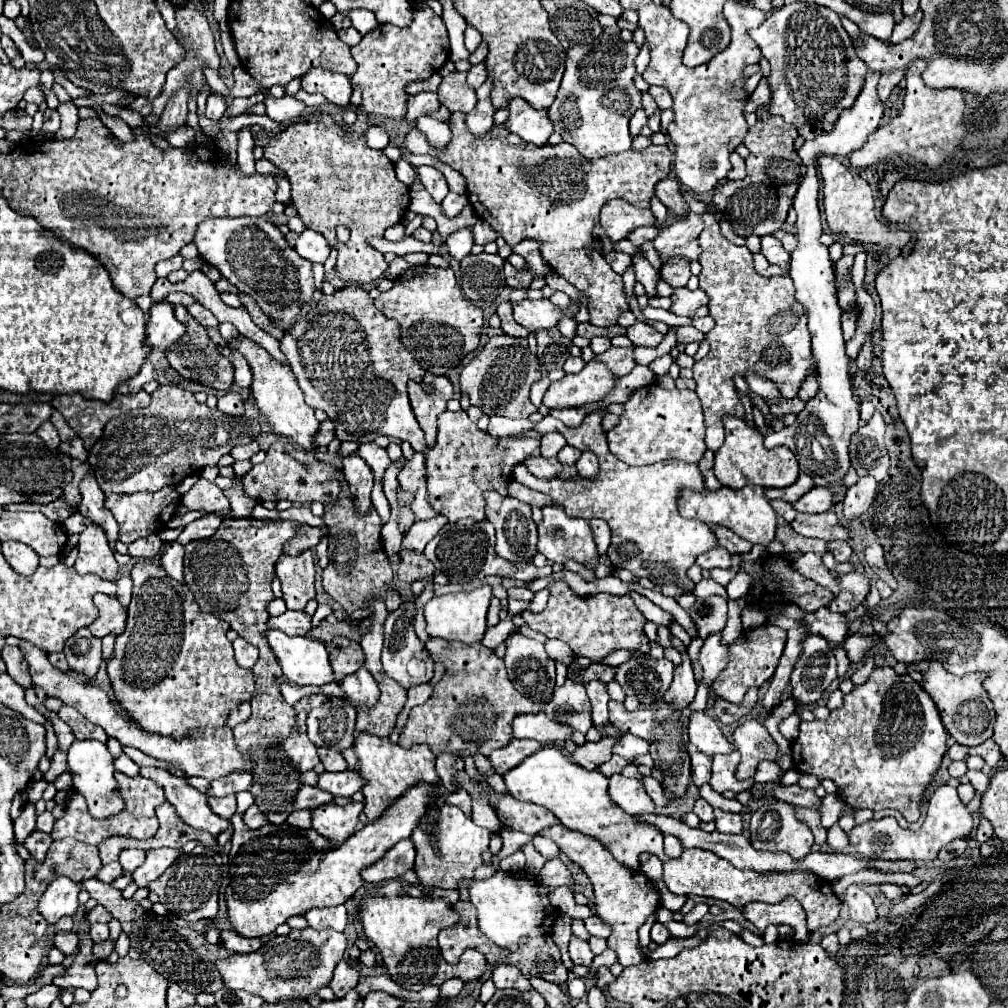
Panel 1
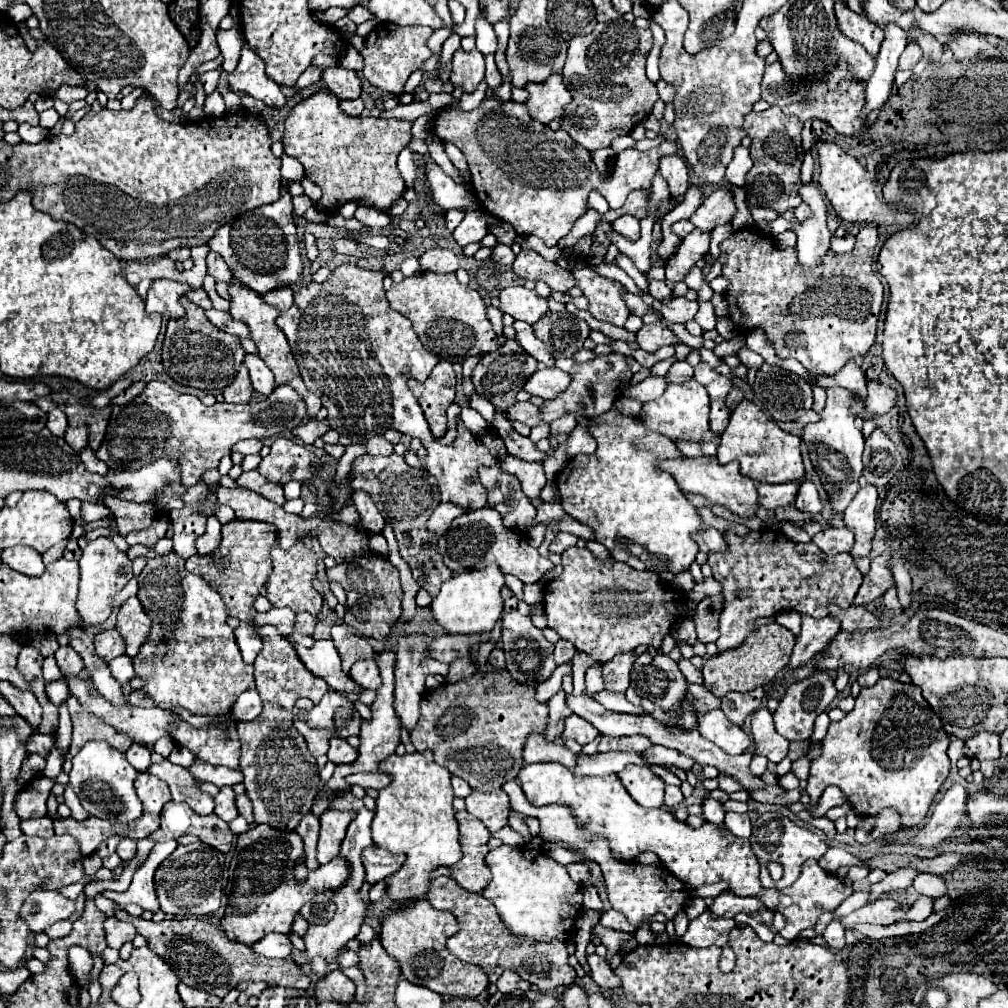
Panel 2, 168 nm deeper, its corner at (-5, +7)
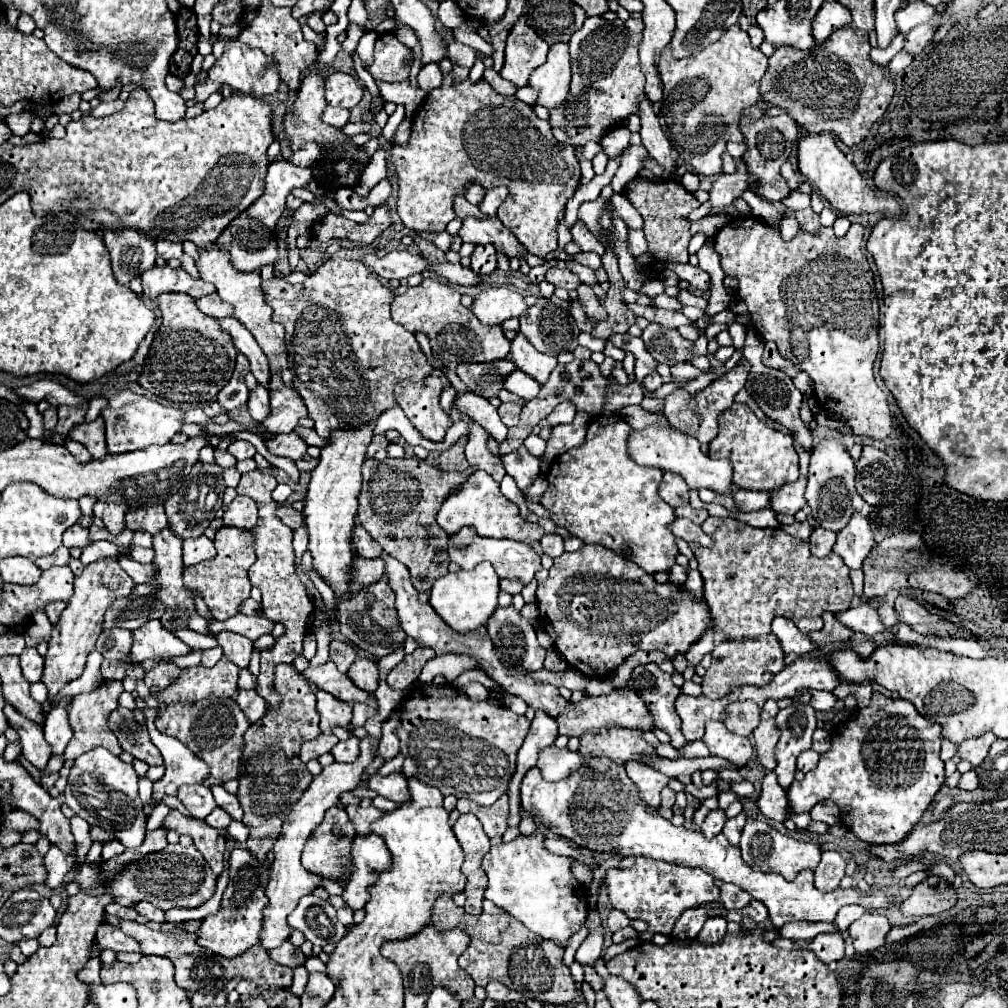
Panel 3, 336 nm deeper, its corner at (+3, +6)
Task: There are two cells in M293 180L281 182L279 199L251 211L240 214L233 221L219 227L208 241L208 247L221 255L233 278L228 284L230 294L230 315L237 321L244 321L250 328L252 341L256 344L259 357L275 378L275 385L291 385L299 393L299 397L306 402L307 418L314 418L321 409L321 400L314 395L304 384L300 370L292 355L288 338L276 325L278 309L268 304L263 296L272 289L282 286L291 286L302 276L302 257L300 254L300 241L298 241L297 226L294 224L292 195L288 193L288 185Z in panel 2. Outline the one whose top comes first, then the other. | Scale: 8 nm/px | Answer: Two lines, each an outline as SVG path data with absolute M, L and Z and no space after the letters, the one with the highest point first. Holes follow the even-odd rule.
M293 180L281 182L279 199L251 211L240 214L233 221L219 227L208 241L208 247L221 255L234 279L263 295L282 286L291 286L302 276L302 257L297 226L294 224L292 195L288 193L288 185Z
M231 278L228 284L228 294L230 294L230 315L237 321L244 321L250 328L252 341L256 344L259 357L274 374L275 385L291 385L291 388L295 389L299 393L299 397L302 397L302 400L306 402L307 418L314 418L322 407L321 400L318 395L314 395L308 390L300 376L300 370L292 355L288 338L276 325L278 309L268 304L263 295L256 293L254 289L250 289L234 278Z

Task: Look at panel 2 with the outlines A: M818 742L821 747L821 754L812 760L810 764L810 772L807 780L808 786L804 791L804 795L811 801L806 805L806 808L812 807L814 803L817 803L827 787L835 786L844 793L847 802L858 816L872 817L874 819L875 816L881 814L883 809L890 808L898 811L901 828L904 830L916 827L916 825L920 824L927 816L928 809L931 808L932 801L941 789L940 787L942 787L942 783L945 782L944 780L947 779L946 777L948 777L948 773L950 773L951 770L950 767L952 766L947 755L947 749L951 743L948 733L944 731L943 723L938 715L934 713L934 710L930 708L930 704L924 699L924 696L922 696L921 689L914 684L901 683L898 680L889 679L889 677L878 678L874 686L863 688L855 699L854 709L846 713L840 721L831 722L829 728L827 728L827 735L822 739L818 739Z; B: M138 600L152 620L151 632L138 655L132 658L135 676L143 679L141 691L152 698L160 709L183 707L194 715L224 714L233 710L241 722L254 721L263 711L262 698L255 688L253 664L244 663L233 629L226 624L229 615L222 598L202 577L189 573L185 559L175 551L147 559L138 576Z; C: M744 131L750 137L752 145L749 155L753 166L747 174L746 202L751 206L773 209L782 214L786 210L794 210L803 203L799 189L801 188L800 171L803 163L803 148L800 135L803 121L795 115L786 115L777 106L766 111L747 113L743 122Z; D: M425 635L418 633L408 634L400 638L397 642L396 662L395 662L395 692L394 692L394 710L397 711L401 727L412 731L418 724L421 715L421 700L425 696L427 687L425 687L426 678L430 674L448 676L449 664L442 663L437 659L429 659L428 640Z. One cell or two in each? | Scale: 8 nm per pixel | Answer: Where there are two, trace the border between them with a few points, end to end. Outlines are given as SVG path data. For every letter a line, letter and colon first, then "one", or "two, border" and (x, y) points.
A: one
B: two, border (254, 688), (246, 689), (233, 702), (232, 709)
C: one
D: one

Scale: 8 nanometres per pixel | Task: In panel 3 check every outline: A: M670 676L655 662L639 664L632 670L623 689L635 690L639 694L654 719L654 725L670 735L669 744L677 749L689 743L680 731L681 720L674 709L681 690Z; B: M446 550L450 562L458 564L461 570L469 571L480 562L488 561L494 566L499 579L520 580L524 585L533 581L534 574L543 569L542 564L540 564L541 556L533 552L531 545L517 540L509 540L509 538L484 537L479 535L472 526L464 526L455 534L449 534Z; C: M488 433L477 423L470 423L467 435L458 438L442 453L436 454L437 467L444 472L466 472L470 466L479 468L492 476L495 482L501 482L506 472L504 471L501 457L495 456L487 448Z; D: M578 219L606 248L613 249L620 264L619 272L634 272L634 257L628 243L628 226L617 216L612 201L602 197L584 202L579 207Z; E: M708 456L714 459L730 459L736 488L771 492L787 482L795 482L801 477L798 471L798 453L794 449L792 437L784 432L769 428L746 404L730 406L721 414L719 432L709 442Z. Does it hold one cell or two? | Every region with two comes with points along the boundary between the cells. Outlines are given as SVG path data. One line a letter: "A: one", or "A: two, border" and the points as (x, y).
A: one
B: one
C: two, border (467, 434), (464, 455), (465, 460), (470, 465)
D: one
E: one

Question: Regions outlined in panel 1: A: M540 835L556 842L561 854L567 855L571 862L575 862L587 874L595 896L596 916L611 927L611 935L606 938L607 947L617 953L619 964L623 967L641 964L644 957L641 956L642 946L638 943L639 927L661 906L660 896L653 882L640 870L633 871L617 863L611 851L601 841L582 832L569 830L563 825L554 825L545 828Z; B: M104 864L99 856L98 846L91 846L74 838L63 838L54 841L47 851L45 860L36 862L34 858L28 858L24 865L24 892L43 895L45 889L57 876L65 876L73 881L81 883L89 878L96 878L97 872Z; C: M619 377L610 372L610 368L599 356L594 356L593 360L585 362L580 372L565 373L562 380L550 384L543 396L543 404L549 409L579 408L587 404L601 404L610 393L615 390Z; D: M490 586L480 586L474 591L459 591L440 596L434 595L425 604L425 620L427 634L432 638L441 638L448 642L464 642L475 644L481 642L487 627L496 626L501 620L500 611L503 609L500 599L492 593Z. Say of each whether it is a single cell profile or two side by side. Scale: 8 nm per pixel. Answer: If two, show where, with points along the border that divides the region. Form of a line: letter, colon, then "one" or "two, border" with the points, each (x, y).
A: one
B: one
C: one
D: two, border (493, 594), (488, 601), (489, 604), (486, 609), (485, 619), (487, 626)

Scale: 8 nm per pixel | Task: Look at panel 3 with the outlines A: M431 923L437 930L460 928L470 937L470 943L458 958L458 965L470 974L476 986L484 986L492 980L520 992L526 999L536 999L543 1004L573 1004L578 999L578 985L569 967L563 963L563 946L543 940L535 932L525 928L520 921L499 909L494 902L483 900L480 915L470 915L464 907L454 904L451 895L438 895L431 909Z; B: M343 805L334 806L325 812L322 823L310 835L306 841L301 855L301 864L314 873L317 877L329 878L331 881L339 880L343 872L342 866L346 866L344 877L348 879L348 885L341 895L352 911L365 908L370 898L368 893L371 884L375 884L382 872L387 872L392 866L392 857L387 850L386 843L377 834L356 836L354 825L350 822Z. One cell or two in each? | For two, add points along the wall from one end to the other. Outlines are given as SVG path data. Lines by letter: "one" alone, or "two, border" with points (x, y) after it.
A: one
B: two, border (355, 835), (350, 846), (350, 873), (348, 879)

